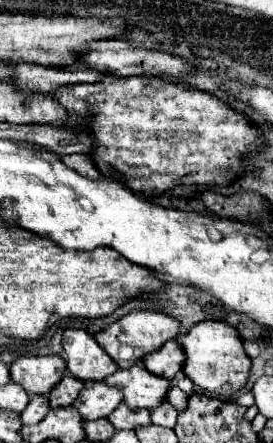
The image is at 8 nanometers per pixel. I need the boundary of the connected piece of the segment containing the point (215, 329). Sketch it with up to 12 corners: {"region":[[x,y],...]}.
{"region":[[201,321],[181,339],[183,373],[229,397],[251,359],[235,327]]}

